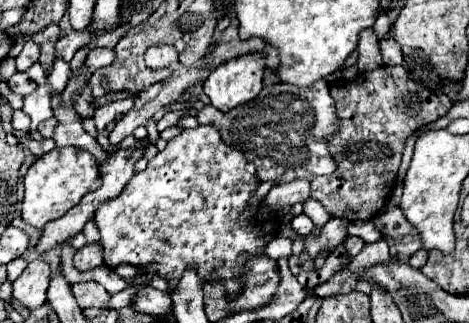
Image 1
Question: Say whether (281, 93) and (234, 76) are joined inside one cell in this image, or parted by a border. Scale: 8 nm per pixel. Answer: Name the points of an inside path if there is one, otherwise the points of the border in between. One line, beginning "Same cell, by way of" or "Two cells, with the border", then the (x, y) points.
Two cells, with the border (211, 104), (217, 110), (221, 110), (221, 112), (229, 112), (229, 110), (237, 106), (255, 100), (264, 86)

